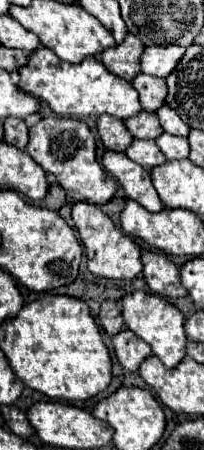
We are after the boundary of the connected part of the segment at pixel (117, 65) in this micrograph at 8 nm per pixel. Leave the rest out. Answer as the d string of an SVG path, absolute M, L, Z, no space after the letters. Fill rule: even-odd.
M129 33L129 37L125 37L125 41L113 49L105 49L105 53L101 53L103 65L117 77L123 77L125 81L133 81L139 73L141 73L141 65L139 65L139 57L143 53L145 45L133 37Z

